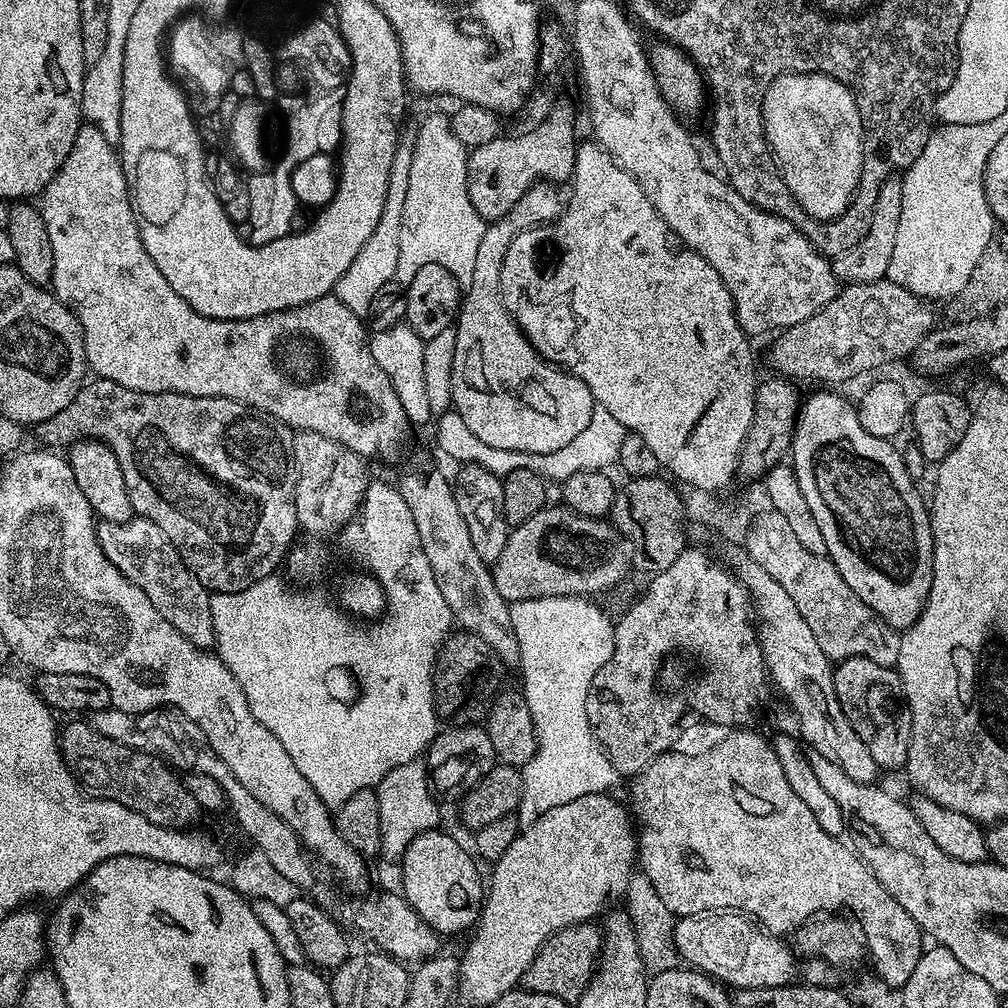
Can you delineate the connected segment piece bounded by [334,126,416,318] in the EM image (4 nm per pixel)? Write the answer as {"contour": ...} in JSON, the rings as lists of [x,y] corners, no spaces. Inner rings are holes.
{"contour":[[[405,127],[394,150],[394,162],[390,162],[390,182],[386,186],[386,202],[382,206],[382,216],[378,218],[378,226],[374,226],[374,234],[366,238],[366,246],[358,250],[358,258],[350,262],[346,274],[338,278],[334,294],[356,316],[367,317],[370,302],[374,294],[382,286],[394,281],[398,270],[398,234],[402,234],[402,210],[406,206],[406,190],[410,187],[410,162],[416,145],[416,128]]]}

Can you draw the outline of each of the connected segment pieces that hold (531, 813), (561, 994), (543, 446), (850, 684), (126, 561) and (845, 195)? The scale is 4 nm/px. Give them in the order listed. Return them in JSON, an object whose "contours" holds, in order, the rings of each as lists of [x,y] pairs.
{"contours":[[[[547,596],[511,601],[510,626],[514,626],[514,638],[518,638],[520,651],[518,671],[524,683],[524,701],[526,706],[530,706],[536,731],[534,758],[520,768],[522,798],[515,813],[520,828],[529,828],[538,817],[546,814],[546,810],[554,810],[554,806],[566,806],[566,802],[574,802],[574,798],[582,798],[586,794],[607,793],[618,781],[618,773],[596,741],[590,718],[586,718],[586,694],[590,690],[590,682],[594,682],[594,674],[598,674],[600,667],[610,658],[616,633],[613,617],[608,617],[596,602],[583,596]]],[[[595,923],[571,924],[569,928],[554,933],[542,946],[542,950],[538,950],[534,962],[530,962],[526,970],[523,987],[529,992],[554,994],[563,1000],[575,1002],[591,982],[594,965],[599,961],[601,951],[602,932]]],[[[534,186],[530,190],[526,190],[526,194],[522,194],[522,198],[518,198],[518,202],[501,220],[493,220],[490,226],[485,227],[482,234],[482,242],[478,245],[478,255],[474,262],[474,276],[466,289],[466,298],[461,299],[460,311],[454,325],[456,341],[454,342],[451,407],[458,414],[462,414],[462,422],[466,422],[466,426],[470,426],[470,431],[473,434],[478,434],[478,438],[482,438],[482,442],[486,442],[486,446],[494,446],[498,450],[522,450],[530,454],[550,454],[554,450],[562,450],[562,446],[566,446],[566,442],[570,442],[579,432],[586,430],[587,424],[590,423],[590,414],[594,414],[594,410],[598,407],[596,400],[586,386],[586,382],[582,382],[577,376],[572,376],[569,372],[564,371],[563,368],[556,367],[555,364],[549,364],[537,352],[532,351],[532,344],[524,338],[523,330],[517,327],[515,318],[509,316],[506,306],[503,305],[502,298],[499,296],[499,270],[502,268],[502,260],[506,255],[508,244],[514,242],[514,238],[518,233],[528,229],[535,229],[537,227],[536,224],[544,224],[547,220],[555,221],[562,211],[562,200],[560,202],[559,194],[552,188],[555,187]]],[[[849,656],[835,665],[832,677],[842,714],[854,726],[854,734],[866,744],[866,750],[870,750],[877,769],[903,769],[908,762],[912,715],[902,699],[904,687],[899,671],[895,667],[878,666],[878,662],[865,656]]],[[[133,518],[119,524],[118,522],[103,521],[97,523],[96,537],[100,543],[100,549],[122,570],[146,598],[182,634],[190,643],[205,650],[216,647],[216,631],[214,630],[214,614],[210,614],[210,593],[208,589],[194,578],[191,570],[184,565],[178,550],[162,534],[154,522],[143,518]]],[[[785,72],[762,94],[764,135],[786,186],[809,216],[832,220],[852,201],[864,161],[864,127],[854,94],[824,72]]]]}

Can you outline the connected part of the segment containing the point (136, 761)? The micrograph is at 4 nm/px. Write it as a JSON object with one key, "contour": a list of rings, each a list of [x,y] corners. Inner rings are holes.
{"contour":[[[84,718],[73,719],[76,720],[73,724],[68,724],[65,728],[63,725],[59,729],[60,753],[64,755],[66,766],[73,776],[89,793],[118,802],[122,806],[142,814],[142,818],[150,818],[150,822],[155,824],[184,826],[187,825],[186,822],[192,815],[197,814],[197,804],[187,792],[183,779],[165,761],[148,752],[135,752],[130,746],[122,746],[118,742],[106,738],[106,734],[98,734],[98,730],[94,730],[87,719],[80,719]]]}

